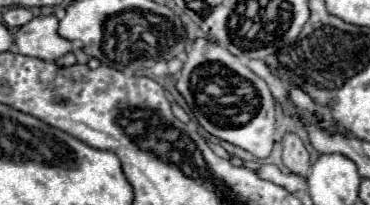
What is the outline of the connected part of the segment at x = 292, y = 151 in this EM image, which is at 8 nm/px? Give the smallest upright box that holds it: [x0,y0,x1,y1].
[282,135,310,177]

